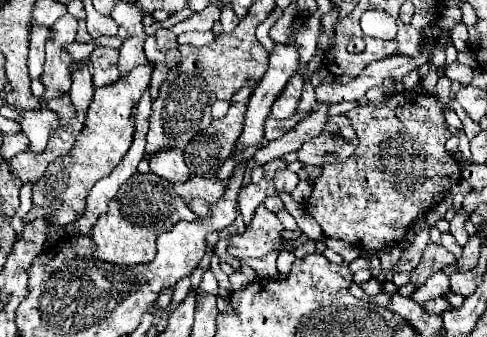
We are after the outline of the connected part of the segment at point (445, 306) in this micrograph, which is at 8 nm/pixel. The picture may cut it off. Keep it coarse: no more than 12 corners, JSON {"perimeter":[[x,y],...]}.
{"perimeter":[[434,298],[424,304],[424,310],[442,314],[452,306],[444,298]]}

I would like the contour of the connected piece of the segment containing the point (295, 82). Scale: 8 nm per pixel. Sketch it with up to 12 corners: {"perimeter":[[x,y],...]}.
{"perimeter":[[296,72],[272,104],[272,116],[294,116],[302,76]]}

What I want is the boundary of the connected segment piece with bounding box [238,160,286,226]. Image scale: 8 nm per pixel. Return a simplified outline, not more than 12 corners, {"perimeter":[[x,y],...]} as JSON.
{"perimeter":[[286,162],[264,164],[264,178],[250,182],[238,194],[238,208],[250,226],[256,208],[264,198],[276,194],[272,178]]}

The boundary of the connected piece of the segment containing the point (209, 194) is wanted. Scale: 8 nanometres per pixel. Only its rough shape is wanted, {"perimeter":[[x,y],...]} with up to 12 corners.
{"perimeter":[[190,178],[174,184],[186,204],[194,198],[218,202],[228,180]]}

